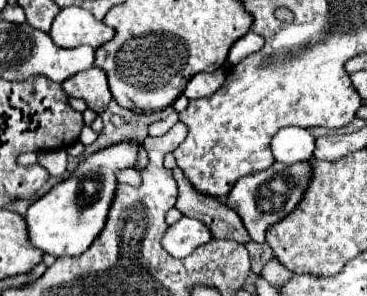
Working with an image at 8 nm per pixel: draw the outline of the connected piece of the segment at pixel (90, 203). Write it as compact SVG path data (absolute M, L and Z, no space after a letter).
M119 142L87 156L69 180L57 184L51 192L33 202L25 214L31 246L55 258L83 254L107 220L107 210L117 188L115 172L135 164L137 146L135 142Z

